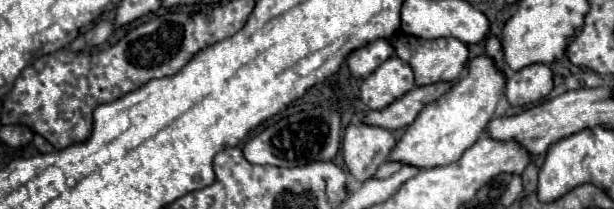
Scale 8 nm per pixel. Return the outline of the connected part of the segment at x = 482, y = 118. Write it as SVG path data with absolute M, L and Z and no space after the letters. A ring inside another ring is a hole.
M484 55L476 57L468 65L468 77L458 79L446 95L442 95L438 101L426 105L420 111L420 115L404 131L404 135L400 137L388 159L418 169L432 169L458 161L462 153L478 141L488 121L494 117L496 103L504 93L504 85L506 75L494 67L492 59Z

